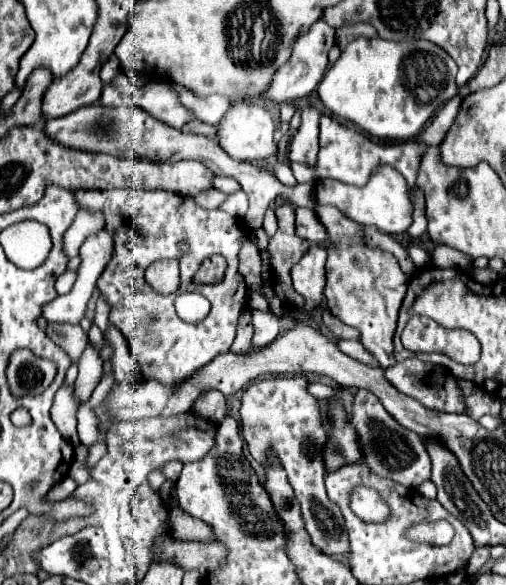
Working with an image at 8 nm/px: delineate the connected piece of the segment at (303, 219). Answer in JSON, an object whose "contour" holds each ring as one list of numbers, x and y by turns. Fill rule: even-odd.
{"contour":[[302,207,296,209,296,233,302,239,314,243,326,241,328,237,328,231,320,225,320,219,312,213,312,209,302,209]]}

